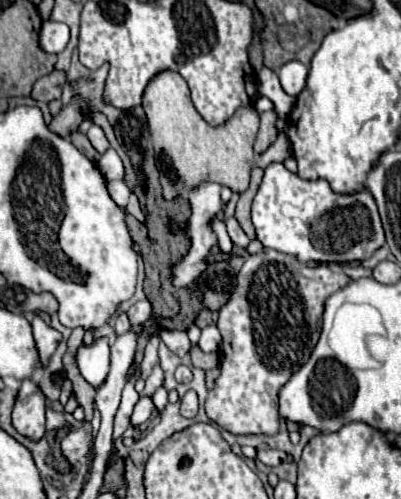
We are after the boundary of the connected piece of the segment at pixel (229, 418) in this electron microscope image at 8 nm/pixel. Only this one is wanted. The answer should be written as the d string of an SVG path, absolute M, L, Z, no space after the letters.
M265 248L263 252L249 256L241 272L237 274L237 286L231 294L231 300L219 312L217 328L223 336L221 374L215 382L215 388L209 390L205 400L207 416L233 434L277 434L277 394L285 386L285 382L309 360L321 334L325 300L349 282L351 280L341 270L335 270L333 276L321 274L321 278L307 278L301 272L301 264L297 262L297 258L281 254L279 250Z

